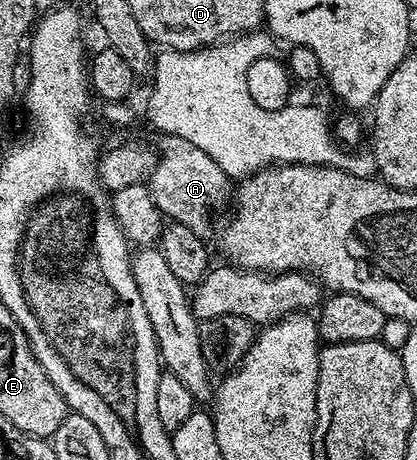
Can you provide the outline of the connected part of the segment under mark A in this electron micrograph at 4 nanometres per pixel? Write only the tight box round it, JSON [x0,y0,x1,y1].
[147,135,231,236]

